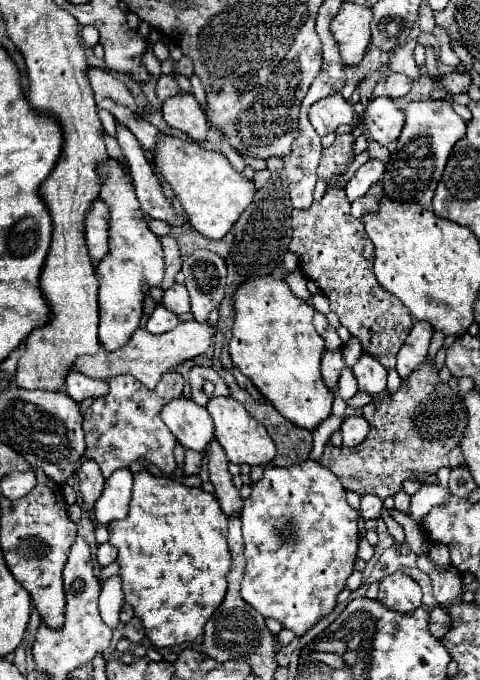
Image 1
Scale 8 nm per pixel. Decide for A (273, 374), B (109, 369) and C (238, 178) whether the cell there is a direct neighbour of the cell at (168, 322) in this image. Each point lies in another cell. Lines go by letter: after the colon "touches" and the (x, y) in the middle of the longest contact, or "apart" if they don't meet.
A: apart
B: touches (161, 332)
C: apart

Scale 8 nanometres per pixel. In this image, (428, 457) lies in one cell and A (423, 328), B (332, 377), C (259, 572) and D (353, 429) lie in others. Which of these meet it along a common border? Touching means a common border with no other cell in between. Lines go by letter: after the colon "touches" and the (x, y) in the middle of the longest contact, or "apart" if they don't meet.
A: touches (414, 369)
B: apart
C: touches (334, 474)
D: touches (364, 437)

